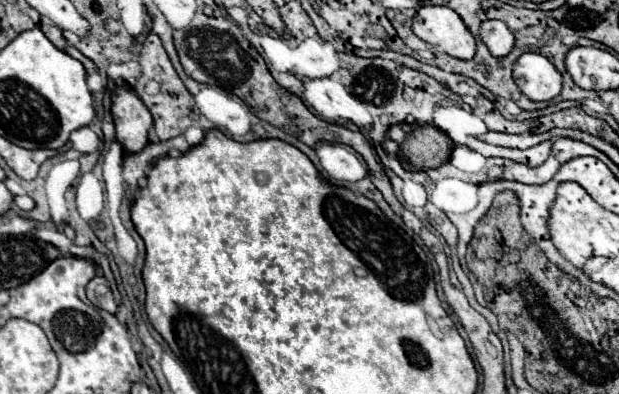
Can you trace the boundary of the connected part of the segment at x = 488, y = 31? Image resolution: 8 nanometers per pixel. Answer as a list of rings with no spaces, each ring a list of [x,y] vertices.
[[[483,21],[481,35],[493,57],[505,57],[515,47],[515,37],[503,21]]]

